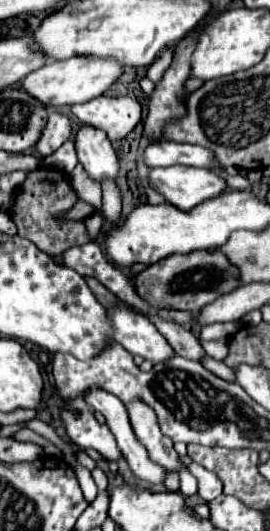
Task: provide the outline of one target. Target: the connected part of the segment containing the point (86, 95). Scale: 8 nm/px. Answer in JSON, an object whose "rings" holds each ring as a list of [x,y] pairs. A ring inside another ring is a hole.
{"rings":[[[70,58],[64,62],[46,62],[40,70],[28,74],[20,88],[32,98],[40,100],[44,106],[72,106],[80,102],[88,102],[100,94],[104,94],[124,72],[124,66],[114,58]]]}

